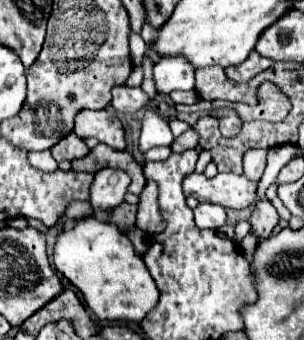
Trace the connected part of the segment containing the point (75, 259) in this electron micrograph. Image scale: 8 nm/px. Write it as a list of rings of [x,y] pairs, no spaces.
[[[94,217],[80,219],[72,229],[62,231],[58,235],[56,247],[54,247],[54,265],[56,269],[82,293],[86,307],[100,319],[100,321],[126,321],[126,323],[138,323],[142,321],[158,303],[158,287],[154,285],[150,271],[146,269],[146,263],[142,257],[134,251],[130,239],[116,229],[116,225],[108,221],[100,221]]]

